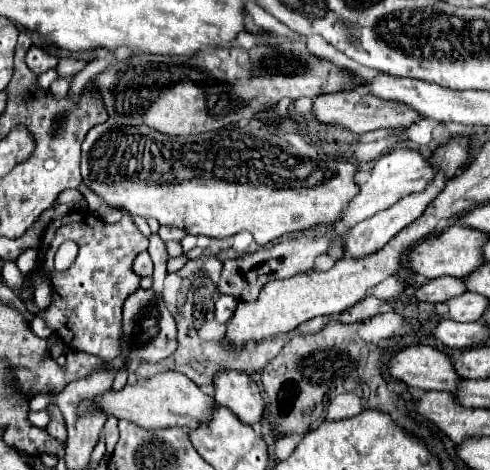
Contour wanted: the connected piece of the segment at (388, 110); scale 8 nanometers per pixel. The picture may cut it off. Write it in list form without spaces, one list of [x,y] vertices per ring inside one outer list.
[[[342,90],[334,94],[322,94],[314,100],[314,114],[320,122],[326,124],[340,124],[356,134],[364,134],[378,128],[398,128],[398,126],[410,126],[412,122],[420,120],[418,112],[410,110],[410,106],[402,106],[400,102],[386,102],[380,98],[374,98],[360,90]]]

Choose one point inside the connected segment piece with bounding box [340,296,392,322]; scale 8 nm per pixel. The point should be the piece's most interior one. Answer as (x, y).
(370, 306)

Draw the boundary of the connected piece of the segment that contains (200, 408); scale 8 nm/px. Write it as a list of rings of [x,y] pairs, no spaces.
[[[162,372],[152,378],[138,380],[138,384],[134,384],[134,386],[126,384],[120,392],[110,390],[106,396],[98,398],[96,404],[106,414],[114,414],[120,420],[122,418],[130,420],[146,430],[172,428],[172,426],[180,426],[184,430],[194,430],[200,424],[208,422],[216,408],[216,400],[212,396],[204,394],[194,382],[190,382],[190,378],[186,378],[184,374],[178,374],[178,372]]]

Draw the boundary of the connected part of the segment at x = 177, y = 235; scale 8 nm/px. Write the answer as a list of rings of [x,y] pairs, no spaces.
[[[160,226],[158,230],[158,236],[164,240],[164,242],[170,242],[170,240],[182,240],[186,236],[186,232],[182,228],[172,228],[172,226]]]

